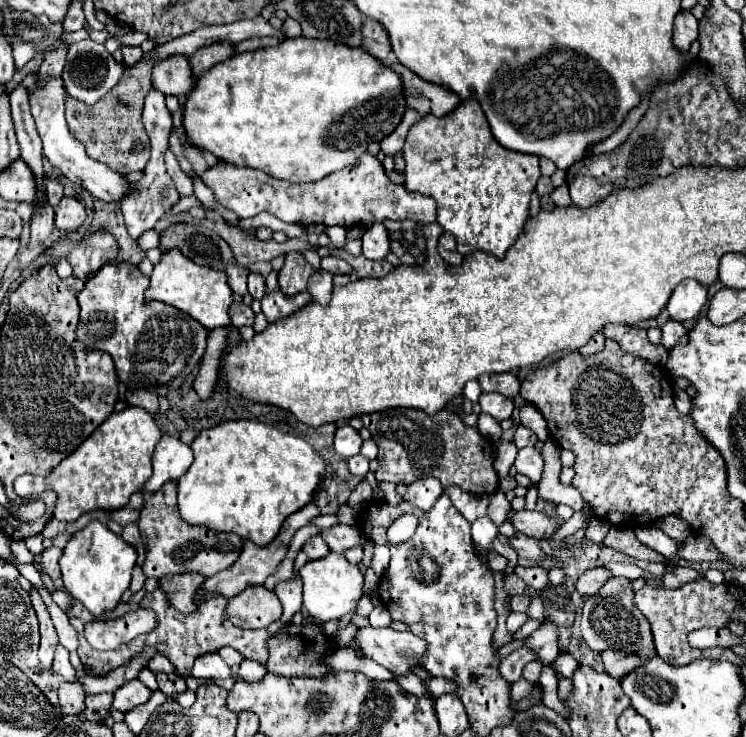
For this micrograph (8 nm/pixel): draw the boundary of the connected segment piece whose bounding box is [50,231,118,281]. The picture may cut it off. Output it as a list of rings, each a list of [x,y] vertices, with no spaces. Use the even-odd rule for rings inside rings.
[[[102,231],[82,239],[80,243],[66,243],[64,239],[60,239],[50,249],[50,255],[52,265],[56,265],[60,257],[66,257],[74,269],[74,275],[86,281],[94,277],[102,265],[116,261],[118,245],[108,231]]]

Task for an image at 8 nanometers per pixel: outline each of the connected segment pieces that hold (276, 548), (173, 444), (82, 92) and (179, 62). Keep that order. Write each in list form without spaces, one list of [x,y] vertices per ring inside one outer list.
[[[310,503],[310,505],[302,507],[302,511],[296,511],[294,515],[290,515],[290,517],[284,521],[284,527],[280,529],[278,537],[276,537],[270,545],[258,547],[258,545],[246,541],[246,543],[244,543],[244,549],[242,549],[242,553],[240,553],[240,557],[238,557],[238,561],[236,561],[232,567],[228,567],[228,571],[220,571],[218,575],[212,575],[210,579],[206,579],[206,583],[204,583],[206,591],[208,591],[208,593],[214,591],[214,593],[220,593],[220,595],[226,595],[226,597],[234,597],[234,595],[242,593],[248,585],[264,585],[266,577],[270,577],[270,575],[278,569],[278,563],[284,559],[286,547],[290,547],[290,539],[292,539],[294,531],[298,531],[298,529],[304,527],[304,525],[308,525],[308,523],[310,523],[314,517],[318,517],[318,515],[320,515],[320,511],[318,511],[316,503]]]
[[[162,435],[152,455],[152,477],[144,485],[146,491],[156,493],[166,481],[178,481],[192,463],[192,451],[178,437]]]
[[[86,39],[86,41],[70,45],[62,77],[64,77],[64,83],[66,83],[70,97],[80,99],[86,105],[94,105],[98,99],[102,99],[102,95],[106,95],[120,81],[124,67],[126,67],[124,63],[116,63],[112,59],[112,55],[106,51],[106,47],[102,43]]]
[[[174,55],[170,59],[160,59],[154,65],[152,83],[154,83],[154,89],[162,91],[164,95],[186,97],[194,85],[188,57],[186,55]]]

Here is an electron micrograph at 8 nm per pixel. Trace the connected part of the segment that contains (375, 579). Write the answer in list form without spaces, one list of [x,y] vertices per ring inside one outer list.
[[[368,568],[365,574],[364,594],[369,595],[371,592],[377,590],[380,577],[378,577],[371,568]]]

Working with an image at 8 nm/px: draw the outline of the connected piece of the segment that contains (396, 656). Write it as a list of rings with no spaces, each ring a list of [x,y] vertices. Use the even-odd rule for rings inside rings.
[[[360,627],[354,639],[366,657],[374,659],[396,675],[408,673],[426,651],[426,643],[414,633],[394,631],[390,627]]]

